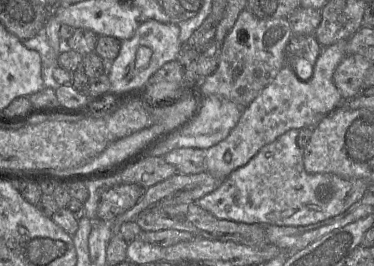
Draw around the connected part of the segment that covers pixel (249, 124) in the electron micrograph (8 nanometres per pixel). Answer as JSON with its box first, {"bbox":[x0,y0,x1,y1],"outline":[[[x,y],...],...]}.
{"bbox":[206,41,347,178],"outline":[[[347,41],[323,47],[308,81],[300,80],[289,67],[283,67],[254,101],[243,109],[242,116],[230,134],[206,151],[206,172],[227,178],[234,170],[244,166],[265,145],[291,129],[314,128],[343,102],[334,84],[333,75],[344,59]]]}

